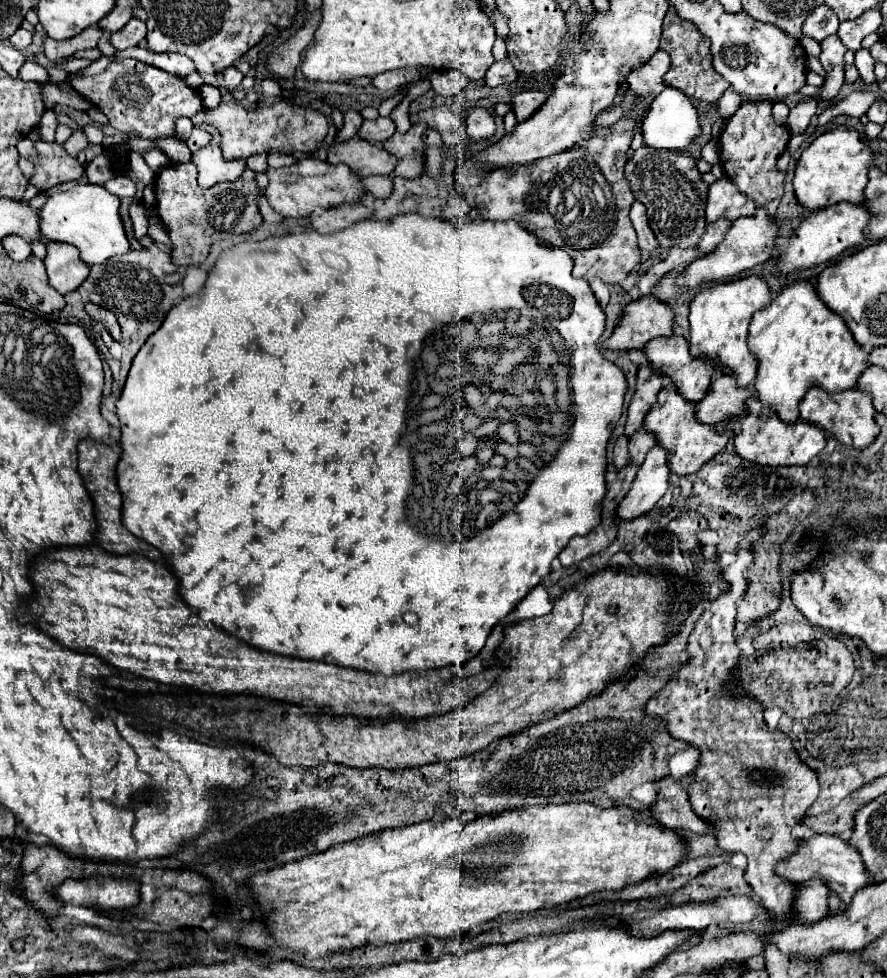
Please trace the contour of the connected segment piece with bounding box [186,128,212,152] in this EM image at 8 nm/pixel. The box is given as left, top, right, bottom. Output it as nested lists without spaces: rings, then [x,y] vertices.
[[[194,128],[194,130],[192,130],[192,136],[188,138],[186,144],[188,144],[188,148],[194,152],[196,148],[206,146],[206,142],[210,142],[210,138],[212,138],[212,136],[210,136],[208,132],[204,132],[202,128]]]

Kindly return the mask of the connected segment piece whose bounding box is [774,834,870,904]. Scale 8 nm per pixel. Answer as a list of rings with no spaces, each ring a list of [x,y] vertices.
[[[816,834],[812,836],[810,840],[802,840],[802,844],[798,844],[798,850],[780,860],[776,864],[776,874],[790,880],[790,882],[796,882],[796,880],[808,880],[812,876],[818,876],[822,880],[828,882],[828,886],[846,902],[850,904],[852,902],[852,896],[856,890],[860,890],[862,886],[868,884],[868,874],[864,870],[864,862],[858,854],[856,848],[848,846],[846,840],[840,840],[838,836],[830,836],[830,834]]]

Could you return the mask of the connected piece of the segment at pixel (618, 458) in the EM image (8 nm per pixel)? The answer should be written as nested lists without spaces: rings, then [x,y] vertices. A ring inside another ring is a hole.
[[[616,442],[614,444],[614,466],[616,468],[624,468],[630,460],[630,454],[628,454],[628,448],[624,442]]]

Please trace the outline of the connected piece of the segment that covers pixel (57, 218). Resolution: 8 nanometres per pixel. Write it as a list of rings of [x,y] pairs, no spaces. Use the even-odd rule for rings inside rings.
[[[76,184],[72,190],[52,194],[38,214],[44,240],[74,244],[88,266],[102,264],[104,260],[130,250],[130,242],[126,240],[120,218],[120,198],[110,194],[104,186]]]

